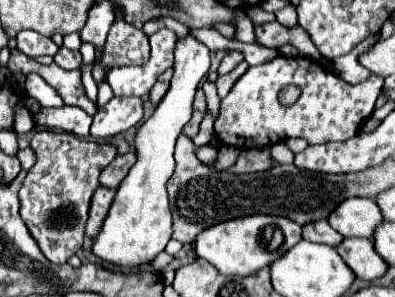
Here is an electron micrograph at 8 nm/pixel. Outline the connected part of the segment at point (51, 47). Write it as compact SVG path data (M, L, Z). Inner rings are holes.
M32 30L18 32L16 46L18 46L20 52L26 52L30 58L36 58L36 56L42 56L42 54L50 54L52 56L52 54L58 52L58 46L52 40L44 40L42 34L32 32Z

